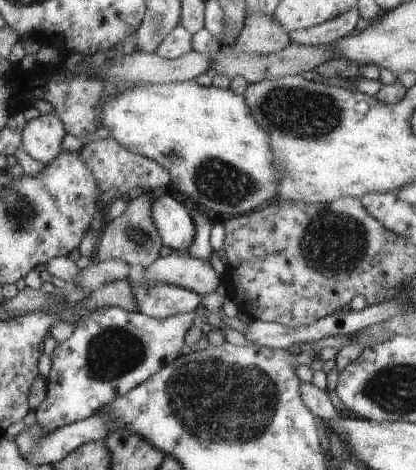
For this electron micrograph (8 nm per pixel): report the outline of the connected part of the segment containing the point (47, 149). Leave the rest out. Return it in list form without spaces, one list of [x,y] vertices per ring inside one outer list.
[[[54,113],[39,114],[26,121],[21,130],[21,145],[32,160],[46,165],[61,151],[64,134],[62,122]]]

